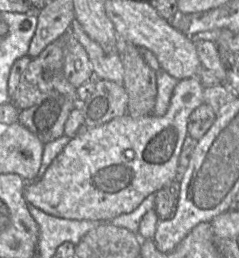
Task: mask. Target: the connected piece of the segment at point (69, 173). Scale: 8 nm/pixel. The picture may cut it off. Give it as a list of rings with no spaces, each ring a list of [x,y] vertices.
[[[196,79],[178,80],[164,115],[125,114],[70,138],[43,175],[26,183],[26,202],[49,215],[77,220],[108,222],[133,211],[148,195],[175,180],[188,119],[204,103],[203,93]]]

